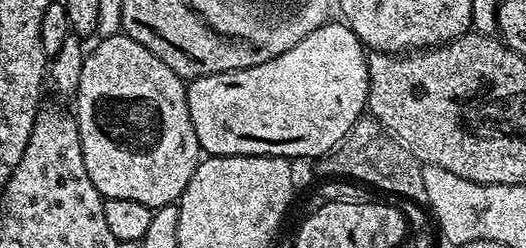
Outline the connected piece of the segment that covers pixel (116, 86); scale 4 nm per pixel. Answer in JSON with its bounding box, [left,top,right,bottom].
[75,32,203,210]

